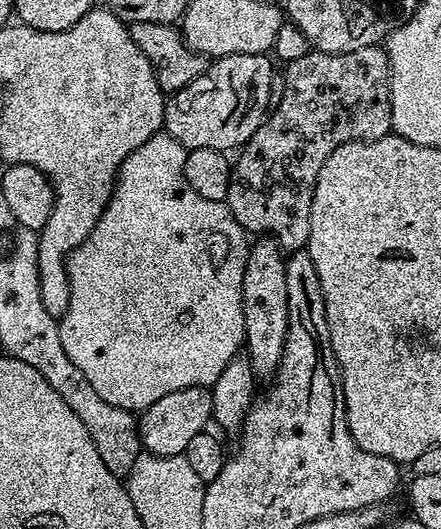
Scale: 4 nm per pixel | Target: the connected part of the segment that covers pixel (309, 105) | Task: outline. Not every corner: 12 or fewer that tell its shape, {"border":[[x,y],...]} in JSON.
{"border":[[309,52],[235,155],[249,235],[308,245],[330,152],[393,133],[388,52]]}

